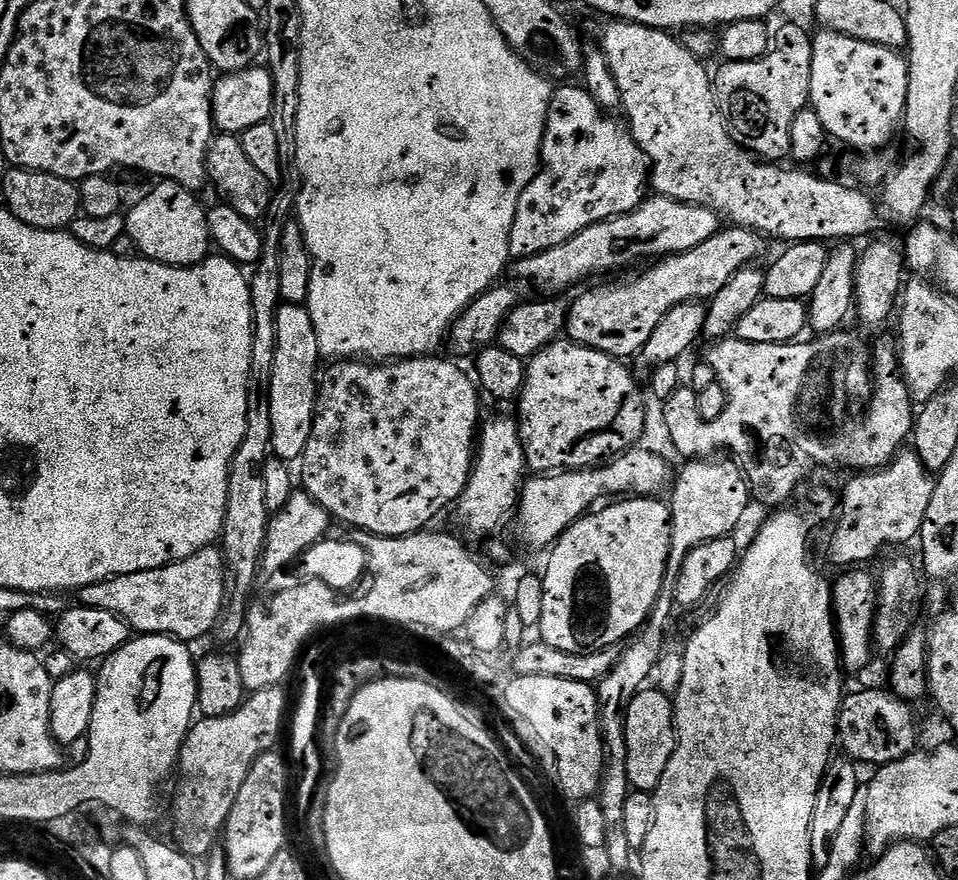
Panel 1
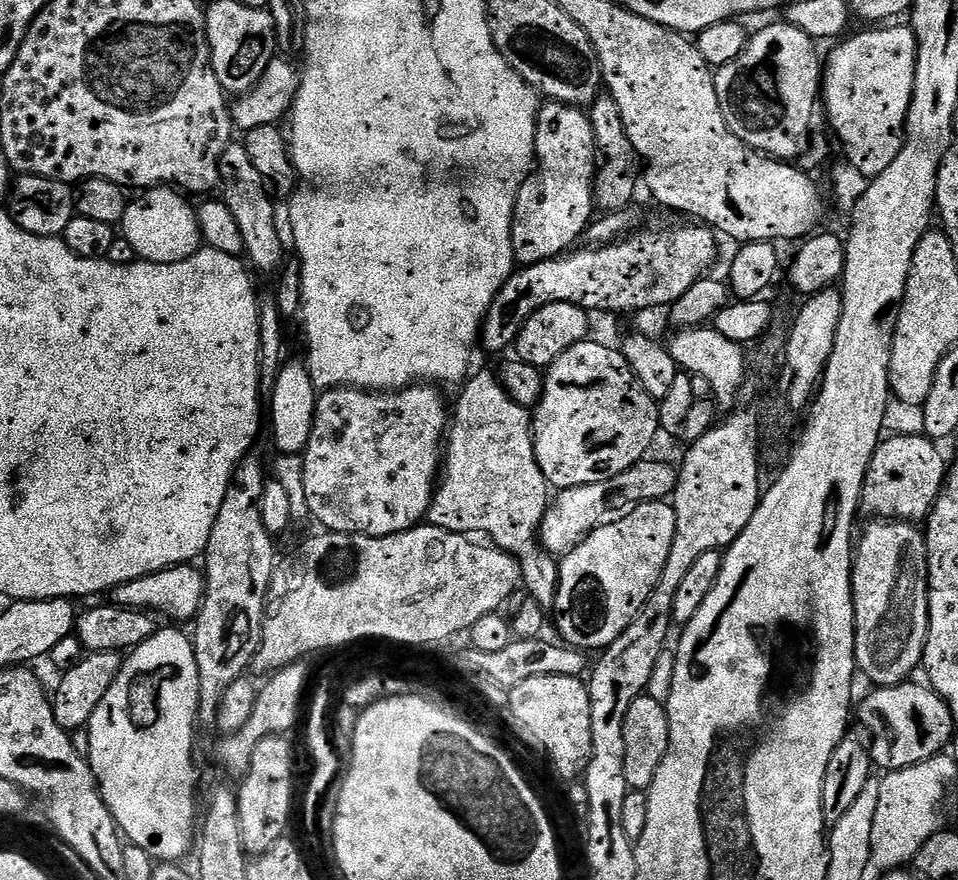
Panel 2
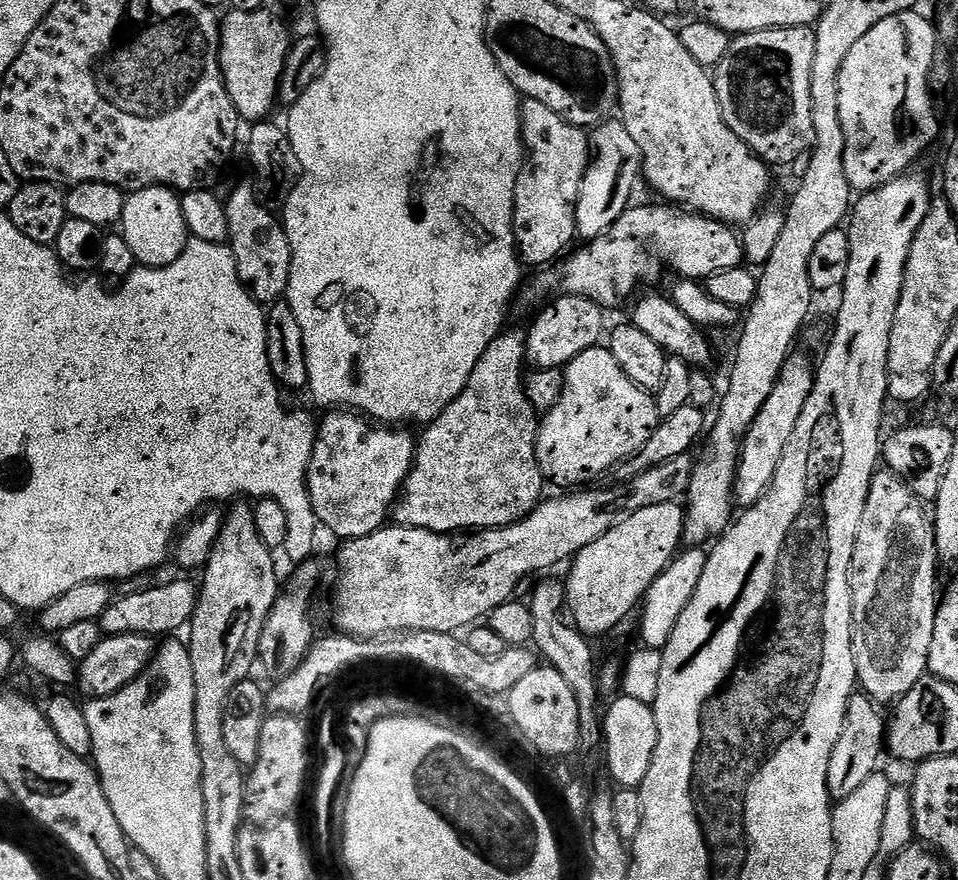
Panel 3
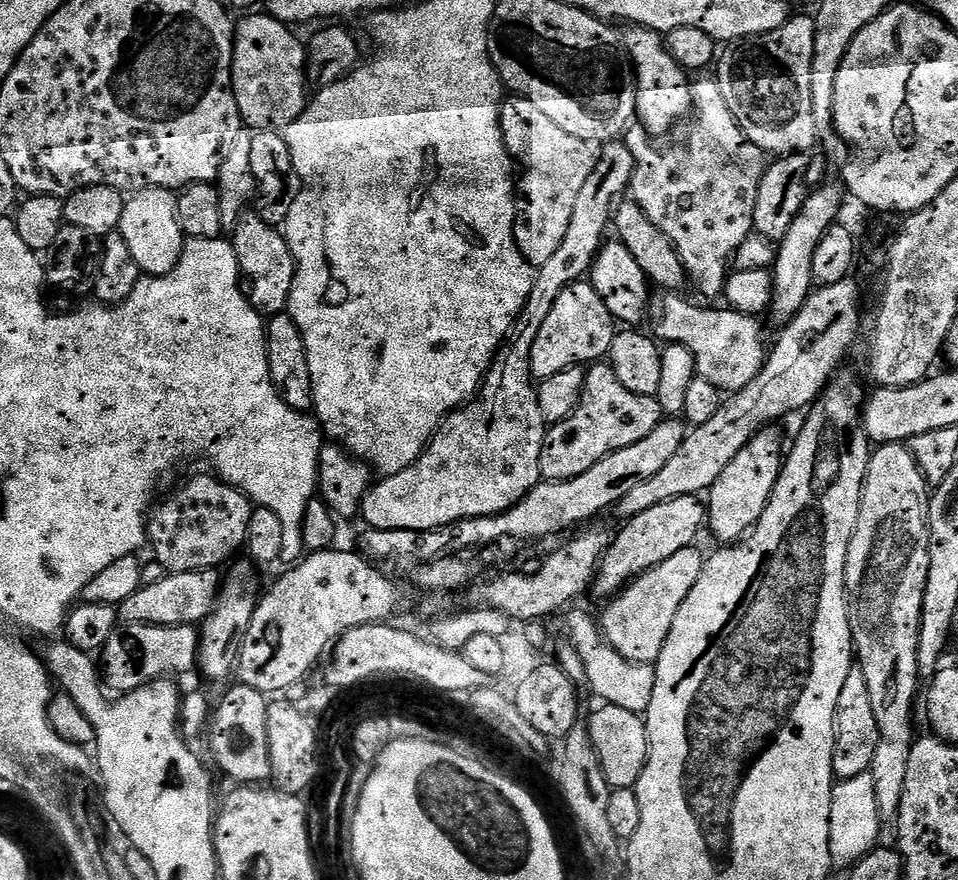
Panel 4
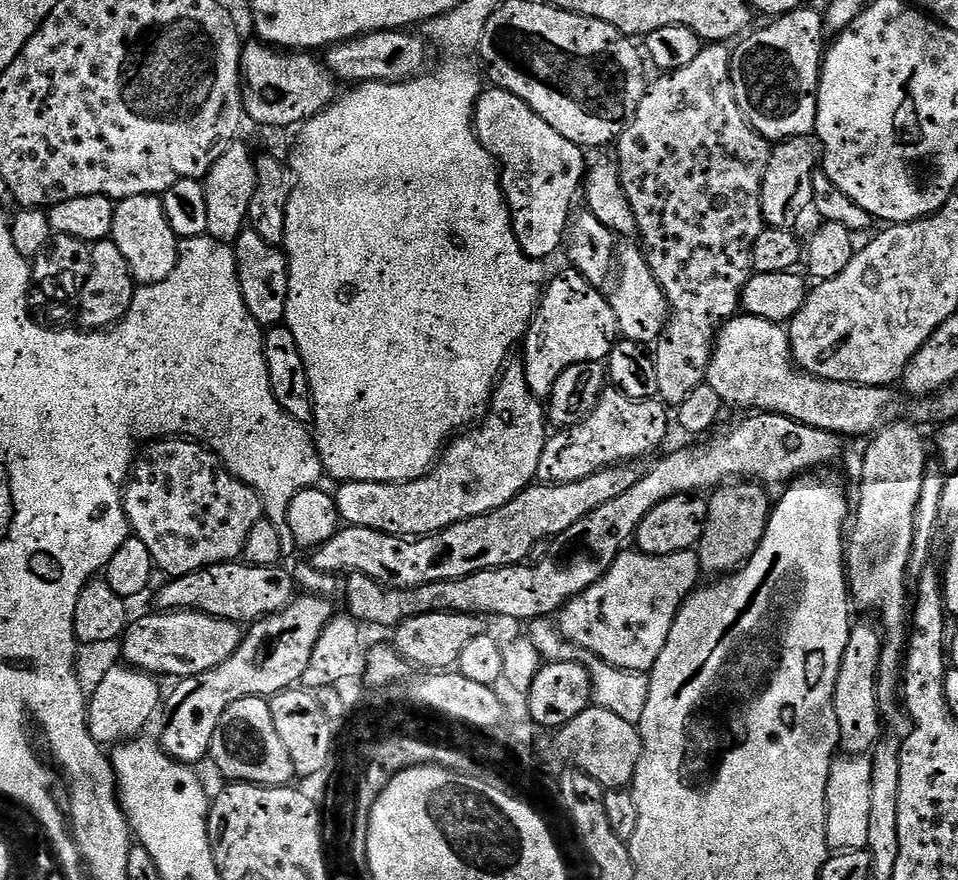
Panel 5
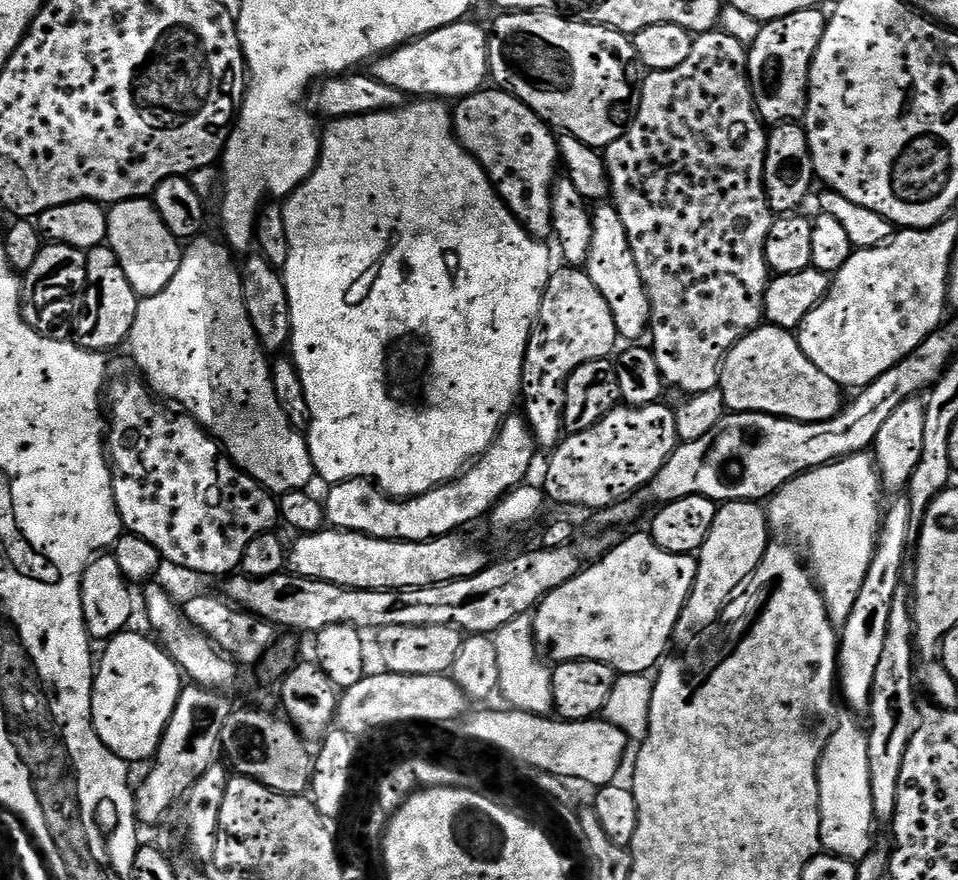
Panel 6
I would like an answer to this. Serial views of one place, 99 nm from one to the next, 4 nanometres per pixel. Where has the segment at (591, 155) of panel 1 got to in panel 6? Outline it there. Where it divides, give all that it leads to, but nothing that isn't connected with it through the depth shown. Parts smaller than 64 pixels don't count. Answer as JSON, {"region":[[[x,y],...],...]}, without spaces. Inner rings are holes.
{"region":[[[481,90],[455,101],[451,114],[456,138],[488,171],[496,193],[520,225],[537,240],[547,241],[553,235],[552,186],[558,176],[556,164],[558,168],[561,163],[557,137],[540,115],[516,96],[503,90],[488,91]]]}

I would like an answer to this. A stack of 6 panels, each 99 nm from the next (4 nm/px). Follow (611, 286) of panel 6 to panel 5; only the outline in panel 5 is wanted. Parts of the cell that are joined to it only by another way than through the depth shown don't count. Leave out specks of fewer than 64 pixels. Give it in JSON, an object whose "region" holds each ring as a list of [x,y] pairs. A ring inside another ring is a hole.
{"region":[[[634,242],[621,243],[618,248],[620,277],[616,280],[616,289],[610,292],[612,309],[623,339],[632,340],[635,344],[652,346],[662,334],[664,327],[668,325],[670,315],[668,298],[660,283],[654,278],[648,265],[648,257],[642,251],[641,245],[630,243]]]}

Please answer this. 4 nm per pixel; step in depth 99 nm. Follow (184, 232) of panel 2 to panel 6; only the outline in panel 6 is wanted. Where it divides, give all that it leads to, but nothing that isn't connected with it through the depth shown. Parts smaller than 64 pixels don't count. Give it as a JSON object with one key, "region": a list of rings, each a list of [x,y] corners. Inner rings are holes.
{"region":[[[151,199],[124,200],[113,204],[107,209],[108,213],[108,247],[118,254],[118,262],[122,270],[126,270],[126,279],[134,286],[137,296],[143,298],[153,296],[162,290],[178,274],[180,257],[182,255],[181,241],[162,222],[155,203]]]}

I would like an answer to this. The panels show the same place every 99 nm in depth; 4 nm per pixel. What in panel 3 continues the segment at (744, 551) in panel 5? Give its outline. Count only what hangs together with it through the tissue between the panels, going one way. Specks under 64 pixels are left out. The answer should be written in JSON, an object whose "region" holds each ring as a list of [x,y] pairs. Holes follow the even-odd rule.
{"region":[[[799,354],[789,356],[780,371],[779,382],[774,390],[770,390],[770,398],[762,402],[758,418],[754,418],[740,445],[740,458],[734,473],[734,500],[740,503],[741,509],[753,508],[774,482],[778,462],[782,462],[782,450],[786,450],[786,442],[790,442],[790,434],[794,434],[794,426],[798,426],[798,418],[802,418],[802,406],[806,406],[806,398],[810,398],[814,390],[816,371],[806,357]]]}

